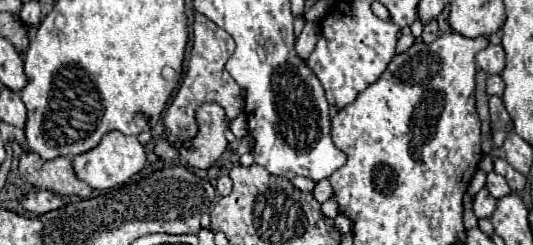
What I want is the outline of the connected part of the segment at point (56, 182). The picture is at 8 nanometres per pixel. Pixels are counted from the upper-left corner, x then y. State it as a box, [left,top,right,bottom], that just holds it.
[18,153,94,199]

